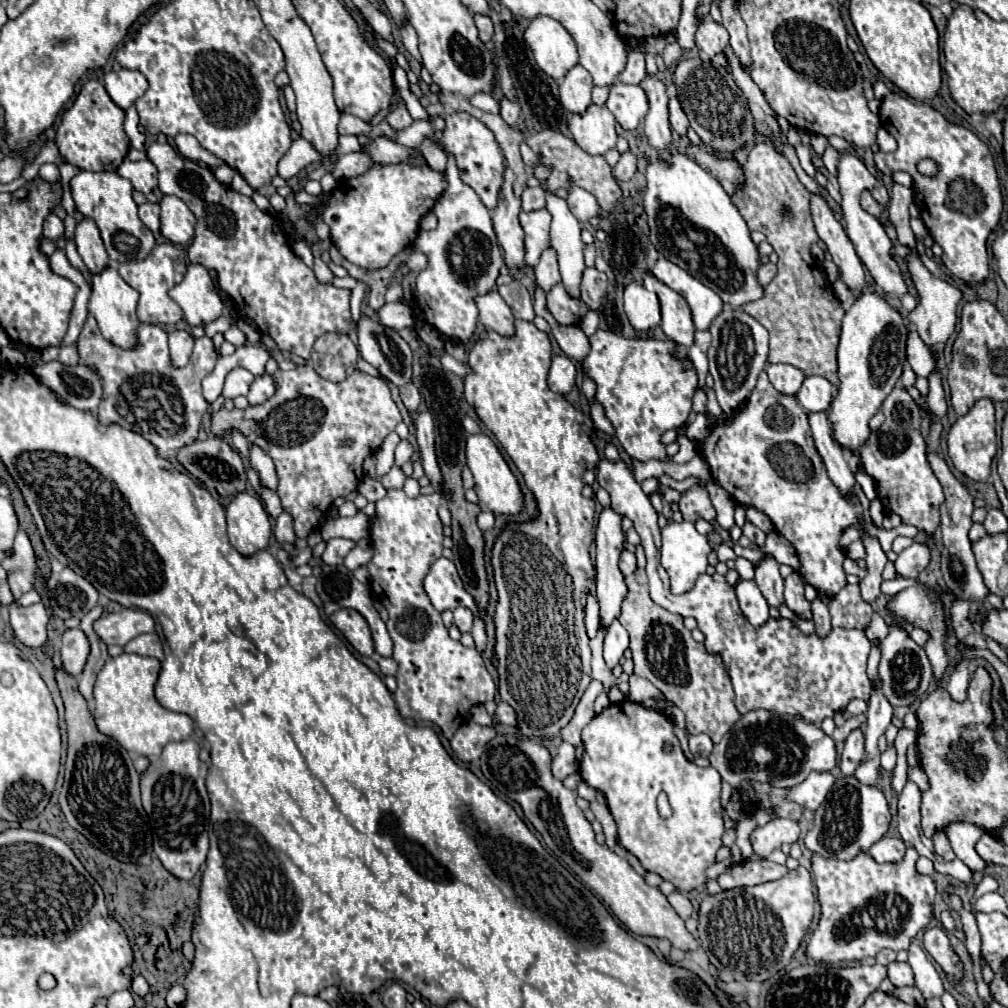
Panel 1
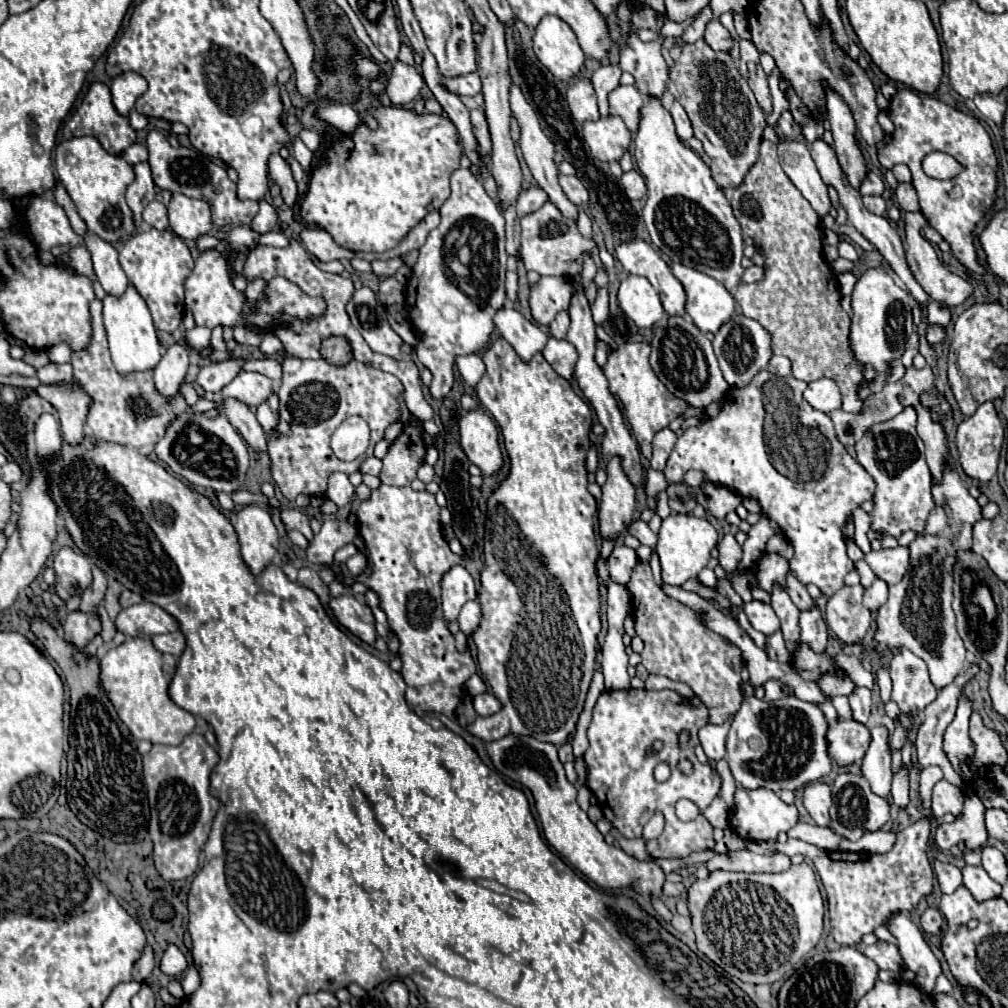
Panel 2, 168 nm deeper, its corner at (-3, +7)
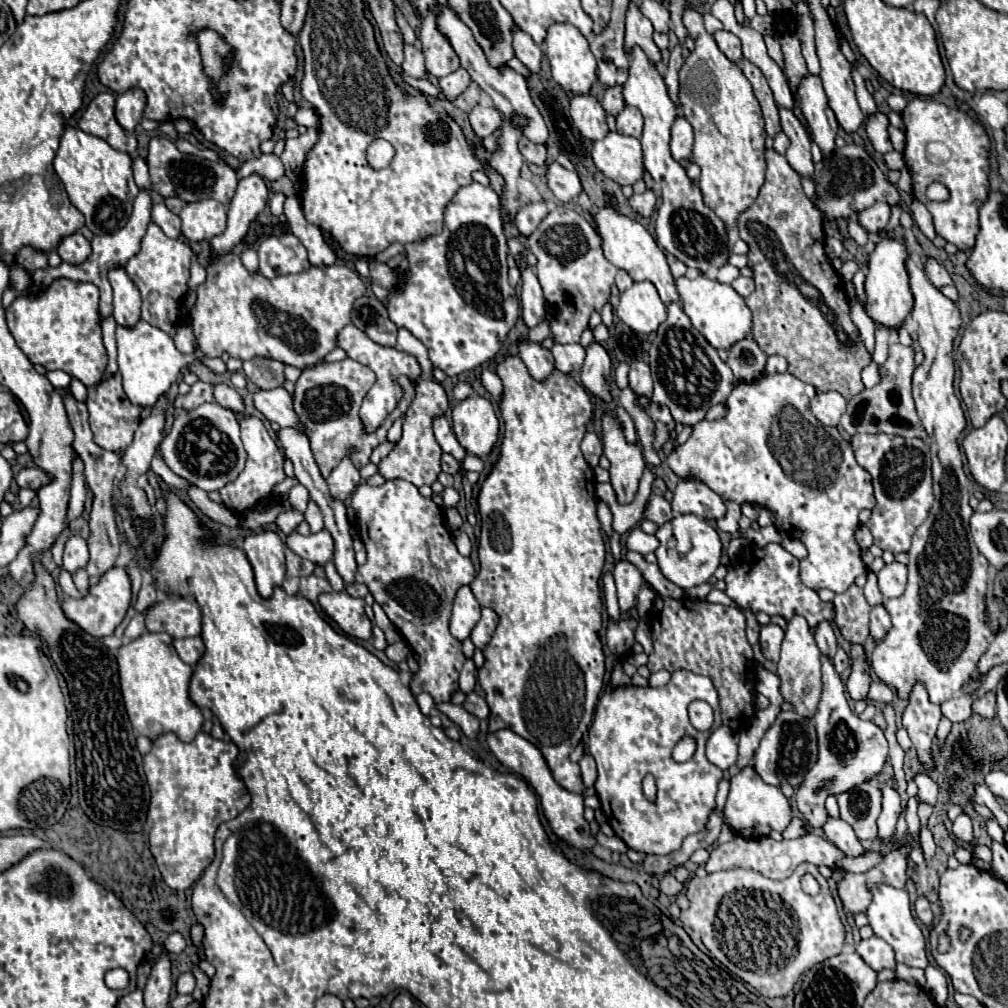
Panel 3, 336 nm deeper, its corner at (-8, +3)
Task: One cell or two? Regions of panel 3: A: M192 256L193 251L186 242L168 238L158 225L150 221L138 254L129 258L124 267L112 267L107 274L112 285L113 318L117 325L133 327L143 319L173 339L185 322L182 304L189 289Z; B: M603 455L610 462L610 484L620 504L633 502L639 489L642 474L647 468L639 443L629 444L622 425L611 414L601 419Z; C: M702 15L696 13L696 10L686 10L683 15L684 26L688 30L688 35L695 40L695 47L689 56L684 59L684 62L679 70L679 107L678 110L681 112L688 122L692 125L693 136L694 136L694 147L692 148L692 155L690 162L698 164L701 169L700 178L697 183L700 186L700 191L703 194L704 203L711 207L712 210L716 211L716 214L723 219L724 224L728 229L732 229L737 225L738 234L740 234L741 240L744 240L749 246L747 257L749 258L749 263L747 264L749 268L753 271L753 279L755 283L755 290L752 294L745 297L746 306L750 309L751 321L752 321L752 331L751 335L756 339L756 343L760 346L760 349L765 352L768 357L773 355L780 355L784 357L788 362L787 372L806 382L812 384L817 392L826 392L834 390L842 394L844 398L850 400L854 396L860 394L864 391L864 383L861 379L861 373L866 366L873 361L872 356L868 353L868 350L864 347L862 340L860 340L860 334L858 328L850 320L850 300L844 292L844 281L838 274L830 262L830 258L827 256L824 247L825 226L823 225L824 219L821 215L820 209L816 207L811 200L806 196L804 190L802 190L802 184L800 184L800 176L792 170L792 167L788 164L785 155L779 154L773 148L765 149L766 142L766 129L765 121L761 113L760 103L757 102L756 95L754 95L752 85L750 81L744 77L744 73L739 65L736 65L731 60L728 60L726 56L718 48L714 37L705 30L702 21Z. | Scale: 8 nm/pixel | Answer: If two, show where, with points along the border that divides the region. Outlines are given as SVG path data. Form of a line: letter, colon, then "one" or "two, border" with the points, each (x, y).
A: two, border (124, 267), (129, 279), (139, 292), (141, 318)
B: one
C: two, border (765, 149), (763, 183), (755, 200), (738, 216), (737, 224)

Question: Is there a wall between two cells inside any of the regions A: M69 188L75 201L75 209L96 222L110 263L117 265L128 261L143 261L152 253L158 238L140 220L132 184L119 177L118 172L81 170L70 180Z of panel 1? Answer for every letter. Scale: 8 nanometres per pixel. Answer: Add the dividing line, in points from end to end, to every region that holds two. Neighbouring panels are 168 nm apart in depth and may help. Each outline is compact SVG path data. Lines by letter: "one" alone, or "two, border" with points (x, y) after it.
A: one

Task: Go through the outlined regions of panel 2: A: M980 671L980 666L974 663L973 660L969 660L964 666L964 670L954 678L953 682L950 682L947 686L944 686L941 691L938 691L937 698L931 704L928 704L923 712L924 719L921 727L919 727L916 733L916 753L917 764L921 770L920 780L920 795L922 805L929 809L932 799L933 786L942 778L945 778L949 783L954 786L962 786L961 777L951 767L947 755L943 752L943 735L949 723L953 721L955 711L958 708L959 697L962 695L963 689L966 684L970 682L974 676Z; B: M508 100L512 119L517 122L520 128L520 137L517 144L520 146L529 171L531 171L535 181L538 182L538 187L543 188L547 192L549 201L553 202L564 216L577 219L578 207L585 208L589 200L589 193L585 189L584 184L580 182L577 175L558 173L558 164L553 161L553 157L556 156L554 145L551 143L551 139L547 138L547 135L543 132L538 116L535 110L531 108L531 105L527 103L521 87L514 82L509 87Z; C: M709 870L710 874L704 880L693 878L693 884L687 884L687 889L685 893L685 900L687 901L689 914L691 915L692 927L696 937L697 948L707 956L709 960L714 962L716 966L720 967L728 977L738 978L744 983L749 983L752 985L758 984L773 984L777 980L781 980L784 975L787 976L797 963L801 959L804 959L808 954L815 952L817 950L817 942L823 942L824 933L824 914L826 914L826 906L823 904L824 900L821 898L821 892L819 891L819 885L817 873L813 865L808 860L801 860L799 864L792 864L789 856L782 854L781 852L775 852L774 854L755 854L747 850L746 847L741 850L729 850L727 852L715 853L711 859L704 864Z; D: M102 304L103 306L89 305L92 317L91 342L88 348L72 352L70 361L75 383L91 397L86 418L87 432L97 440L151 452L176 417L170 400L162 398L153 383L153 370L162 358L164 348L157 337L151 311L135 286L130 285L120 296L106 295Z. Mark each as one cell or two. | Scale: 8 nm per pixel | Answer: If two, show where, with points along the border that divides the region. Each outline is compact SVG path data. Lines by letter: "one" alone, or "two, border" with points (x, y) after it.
A: two, border (921, 770), (927, 765), (938, 765), (944, 777)
B: two, border (558, 173), (556, 180), (560, 189), (577, 207)
C: two, border (792, 864), (779, 872), (746, 872), (724, 869), (715, 869), (710, 872)
D: two, border (103, 306), (101, 315), (114, 367), (122, 374), (146, 369), (152, 371)

